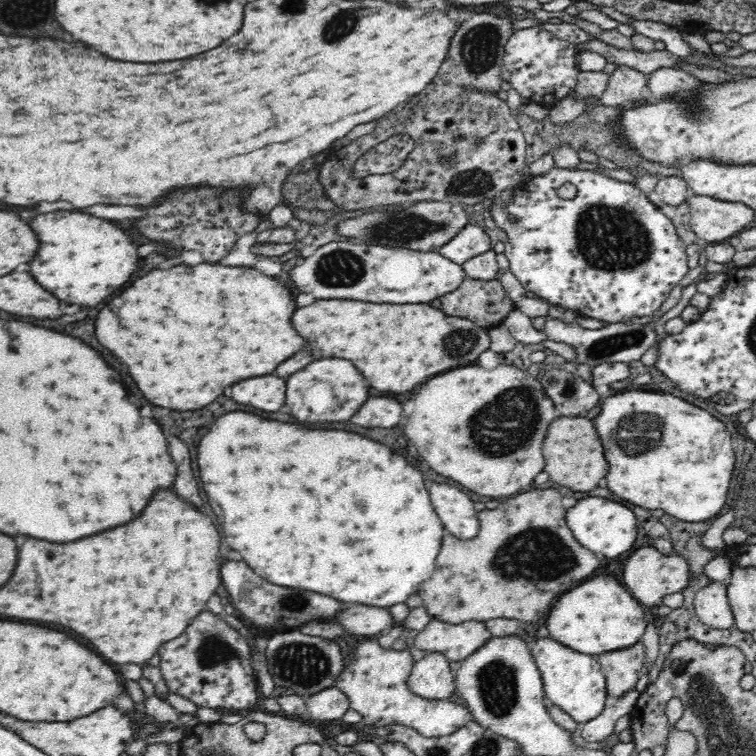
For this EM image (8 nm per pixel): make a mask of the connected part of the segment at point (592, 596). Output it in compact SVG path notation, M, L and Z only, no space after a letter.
M600 574L582 582L570 592L564 592L564 596L560 596L560 600L556 600L556 604L552 606L546 628L556 642L566 644L572 651L598 656L620 651L640 642L649 621L642 605L626 587L614 576Z

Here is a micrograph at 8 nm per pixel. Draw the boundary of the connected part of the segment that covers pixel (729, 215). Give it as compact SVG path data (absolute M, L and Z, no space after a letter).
M698 195L692 196L687 202L690 215L685 220L701 243L728 242L754 220L755 211L744 203Z

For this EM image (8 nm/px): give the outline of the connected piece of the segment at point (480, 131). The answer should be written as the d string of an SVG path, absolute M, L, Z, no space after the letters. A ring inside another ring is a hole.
M484 12L476 13L472 18L468 18L467 20L461 22L460 26L456 28L454 36L452 36L452 44L450 44L450 52L448 52L446 60L444 60L444 64L442 64L442 68L440 68L440 72L438 72L438 76L436 76L436 78L428 84L428 88L424 88L420 94L416 94L416 96L413 96L409 101L405 101L406 104L397 106L394 114L384 116L382 120L378 120L376 130L373 130L372 133L366 134L366 136L360 136L360 138L358 138L358 140L354 140L352 144L344 146L344 148L340 148L340 150L336 150L336 152L332 152L332 154L328 156L330 160L326 160L326 162L322 164L322 168L320 168L320 184L322 184L322 188L324 188L324 194L333 202L336 210L356 211L378 206L402 206L404 204L416 204L424 201L446 201L464 205L475 205L479 202L487 203L488 200L494 199L496 195L502 194L509 189L515 189L517 185L521 184L525 173L524 167L526 166L526 141L524 141L524 133L520 130L518 121L514 118L515 116L513 116L510 111L512 107L506 102L506 98L503 94L501 94L500 89L500 84L502 84L503 81L500 77L500 72L504 69L503 58L505 55L505 46L508 39L515 31L512 29L512 21L512 16L502 18L494 14ZM394 134L407 134L414 141L414 148L408 153L405 163L402 164L400 168L397 168L396 172L392 172L392 174L372 174L364 178L354 177L352 168L356 160L358 160L358 158L360 158L360 156L362 156L365 152L368 152L370 148L380 144L380 142L384 142L384 140L388 140L388 138L394 136Z

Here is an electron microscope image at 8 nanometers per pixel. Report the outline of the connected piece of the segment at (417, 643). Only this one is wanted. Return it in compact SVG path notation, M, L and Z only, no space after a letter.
M432 618L413 637L412 644L418 650L440 652L455 665L478 651L492 636L486 625L480 621L467 620L452 624Z

